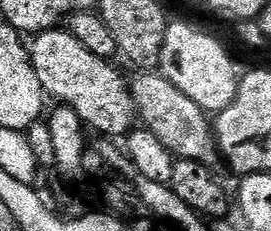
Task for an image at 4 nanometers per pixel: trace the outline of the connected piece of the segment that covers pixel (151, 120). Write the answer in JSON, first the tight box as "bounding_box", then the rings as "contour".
{"bounding_box":[128,72,216,163],"contour":[[[157,72],[140,74],[134,82],[129,82],[128,90],[134,101],[137,120],[148,131],[152,131],[152,135],[156,135],[158,142],[170,150],[175,158],[186,158],[199,163],[207,163],[211,159],[216,144],[205,109],[192,103],[192,99],[188,99],[171,81],[165,81]]]}

